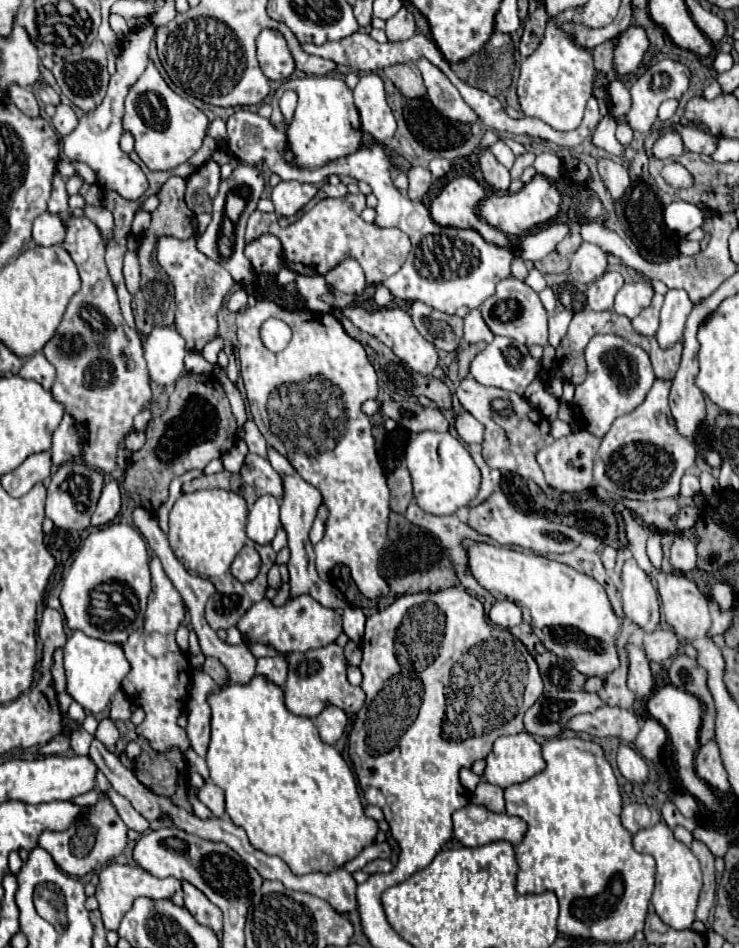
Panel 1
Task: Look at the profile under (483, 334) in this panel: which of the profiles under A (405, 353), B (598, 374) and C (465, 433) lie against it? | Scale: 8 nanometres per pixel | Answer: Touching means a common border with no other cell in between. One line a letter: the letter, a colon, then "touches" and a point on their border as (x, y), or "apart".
A: apart
B: apart
C: apart

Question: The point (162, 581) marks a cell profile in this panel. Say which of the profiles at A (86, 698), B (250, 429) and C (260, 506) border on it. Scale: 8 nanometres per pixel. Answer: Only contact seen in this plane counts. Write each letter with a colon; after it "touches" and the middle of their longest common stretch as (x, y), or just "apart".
A: touches (129, 665)
B: apart
C: apart

